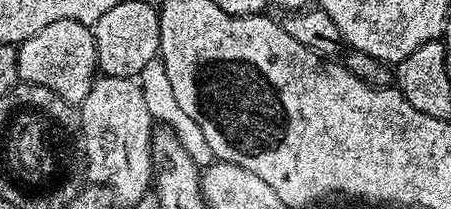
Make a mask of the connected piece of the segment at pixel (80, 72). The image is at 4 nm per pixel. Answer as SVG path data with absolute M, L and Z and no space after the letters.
M54 20L54 24L46 24L42 32L19 43L16 59L20 82L50 88L50 92L58 92L58 96L67 102L84 102L98 77L96 41L92 31L74 20Z

